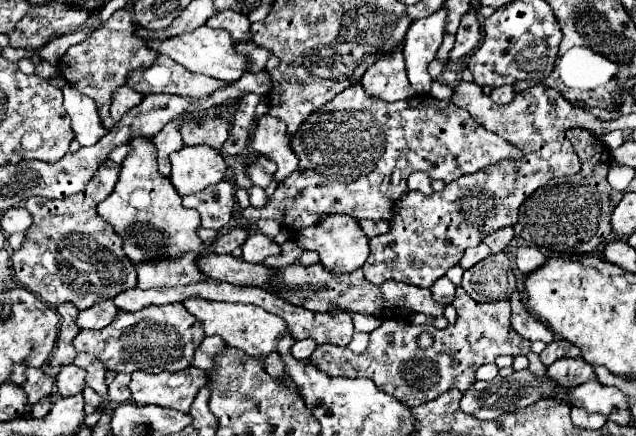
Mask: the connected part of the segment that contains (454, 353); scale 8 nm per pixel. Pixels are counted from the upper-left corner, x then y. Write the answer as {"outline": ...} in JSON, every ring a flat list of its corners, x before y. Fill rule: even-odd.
{"outline":[[457,287,453,307,457,309,457,321,447,329,387,319,369,335,371,341,365,353,355,355,347,347,317,345,309,361,329,377,367,377,383,393,397,397,407,407,417,407,443,395,447,389,469,389,477,367,495,361,499,355,517,357,529,353,529,341,523,341,509,323,509,301,479,303],[423,331,433,335,433,345,425,351,417,347,417,337]]}

